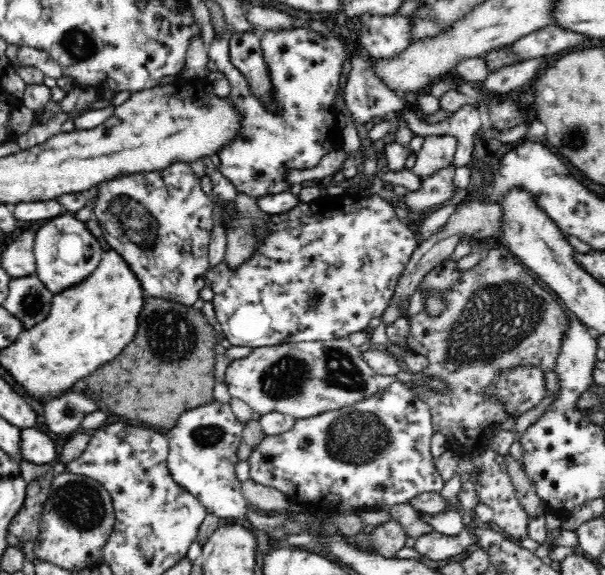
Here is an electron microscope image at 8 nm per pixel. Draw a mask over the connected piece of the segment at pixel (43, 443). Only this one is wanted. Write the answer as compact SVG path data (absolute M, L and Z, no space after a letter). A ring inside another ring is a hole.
M38 427L21 429L19 453L21 454L21 461L37 465L48 464L58 456L56 446L54 441L50 439L50 435L40 431Z

